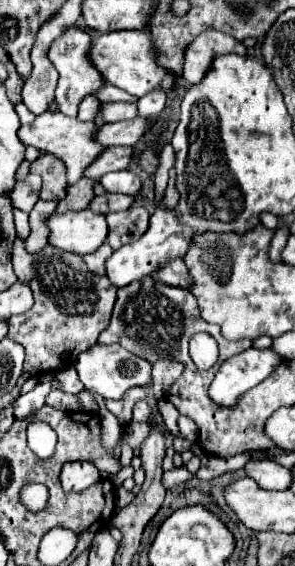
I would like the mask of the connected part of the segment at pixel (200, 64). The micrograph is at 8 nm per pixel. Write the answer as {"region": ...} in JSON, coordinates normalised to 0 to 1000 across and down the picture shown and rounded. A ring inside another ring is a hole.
{"region":[[[688,55],[688,62],[668,62],[634,80],[620,140],[634,147],[675,147],[681,136],[715,118],[722,97],[763,97],[763,94],[831,97],[837,87],[803,69],[783,69],[783,62],[756,62],[749,55]]]}

